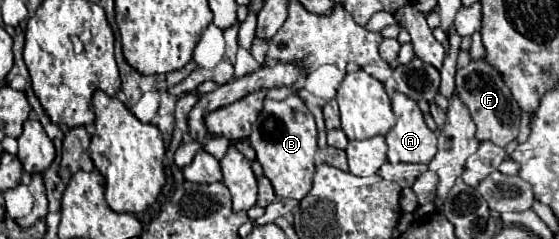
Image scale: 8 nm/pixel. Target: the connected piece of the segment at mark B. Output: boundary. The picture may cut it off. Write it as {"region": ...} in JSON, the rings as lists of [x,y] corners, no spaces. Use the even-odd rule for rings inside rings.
{"region":[[[289,94],[281,102],[265,98],[263,112],[255,120],[249,142],[257,152],[257,160],[263,166],[265,176],[273,184],[277,198],[303,200],[309,194],[315,172],[313,158],[315,158],[315,148],[318,147],[317,128],[313,114],[307,110],[307,106],[297,94]],[[297,114],[303,114],[307,122],[297,122]]]}

